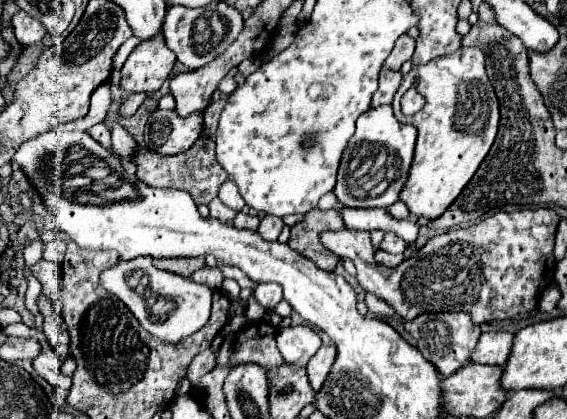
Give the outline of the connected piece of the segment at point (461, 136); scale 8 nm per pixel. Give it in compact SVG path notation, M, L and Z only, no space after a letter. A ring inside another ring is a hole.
M461 47L455 53L429 61L427 65L413 67L403 77L393 101L395 117L401 123L415 125L419 131L411 177L399 199L409 205L409 211L415 217L435 219L471 181L499 131L499 99L487 79L483 51L477 47ZM413 83L427 103L419 113L407 117L401 111L399 99L409 87L413 87Z

